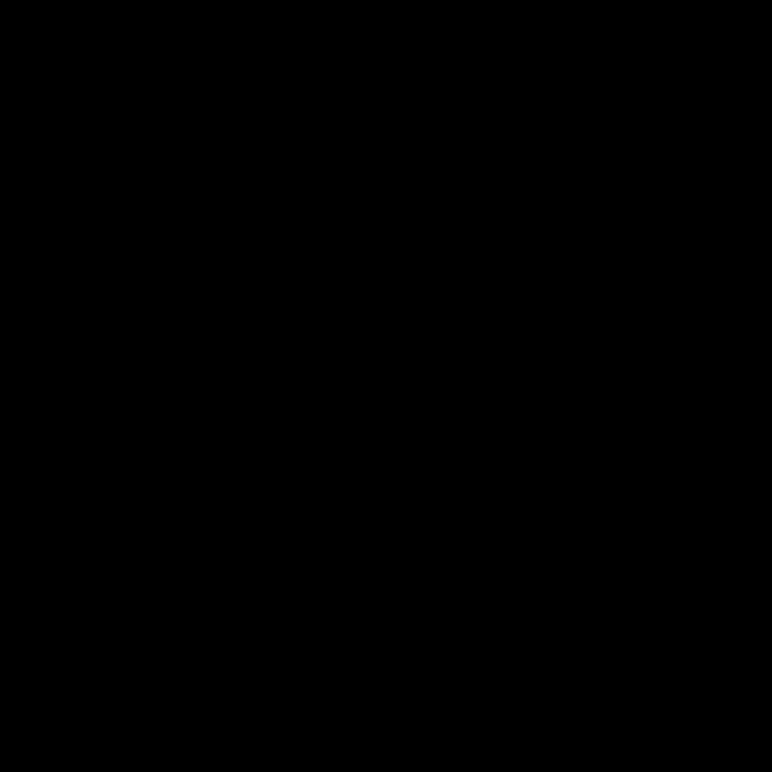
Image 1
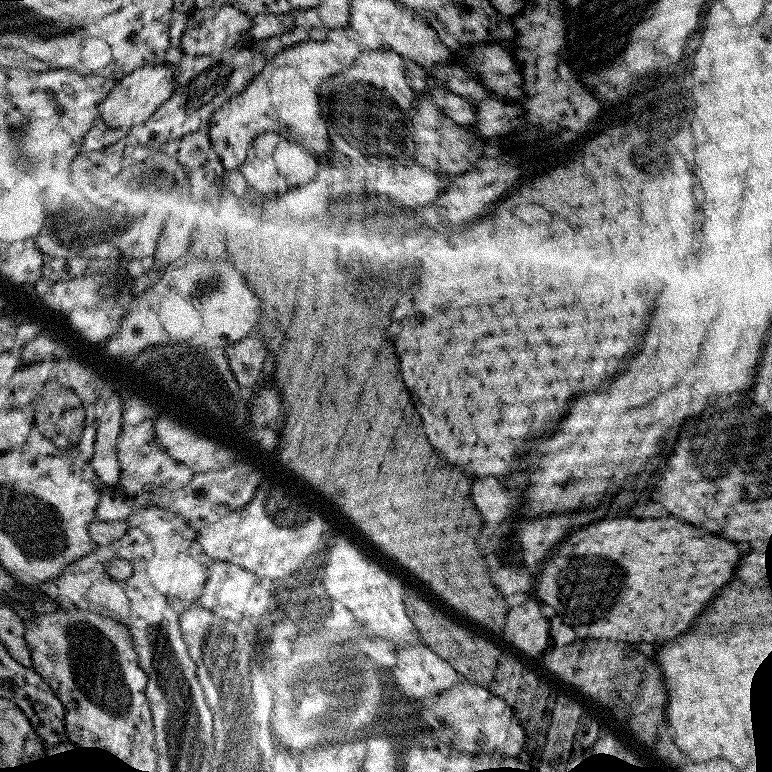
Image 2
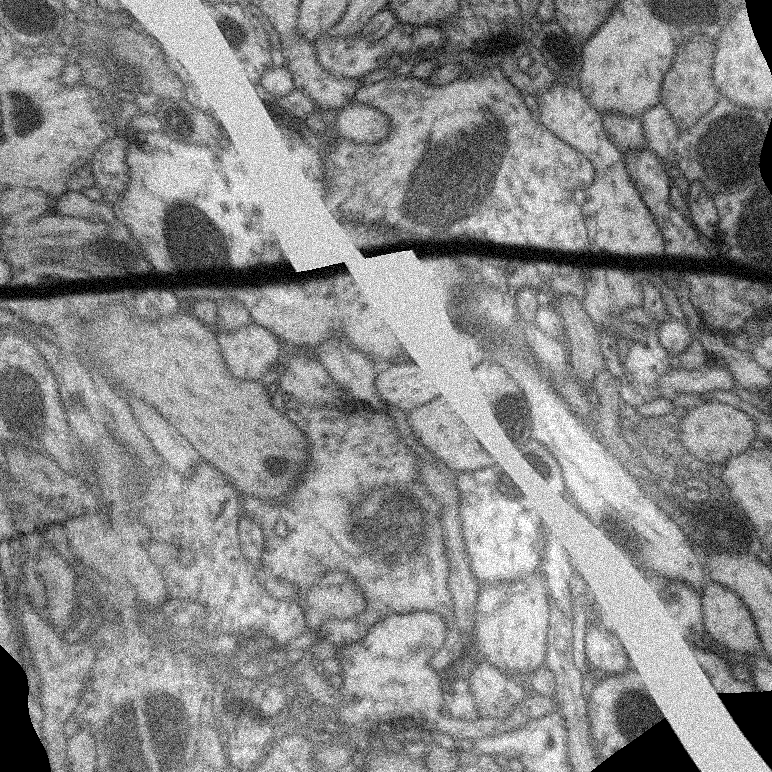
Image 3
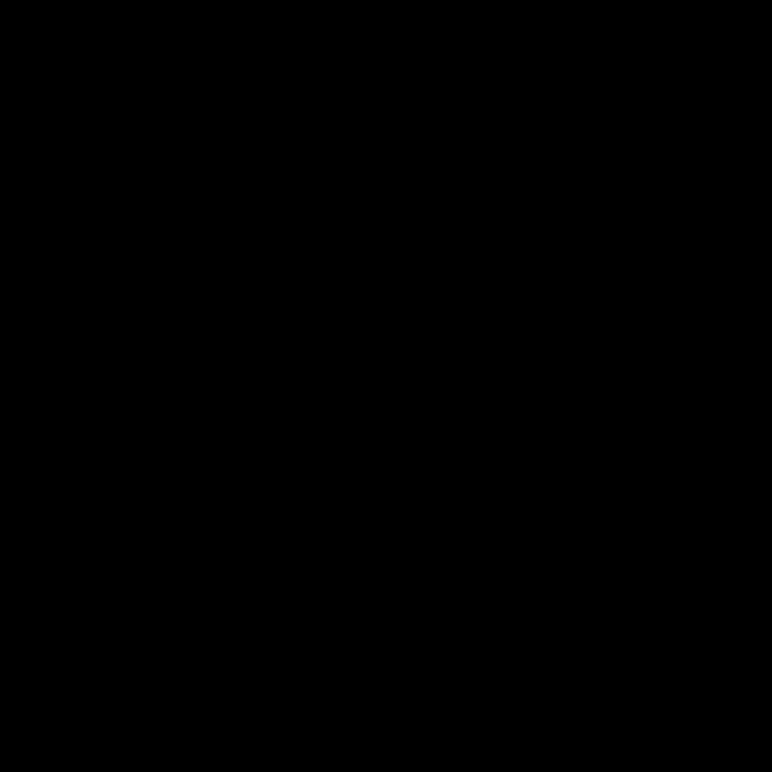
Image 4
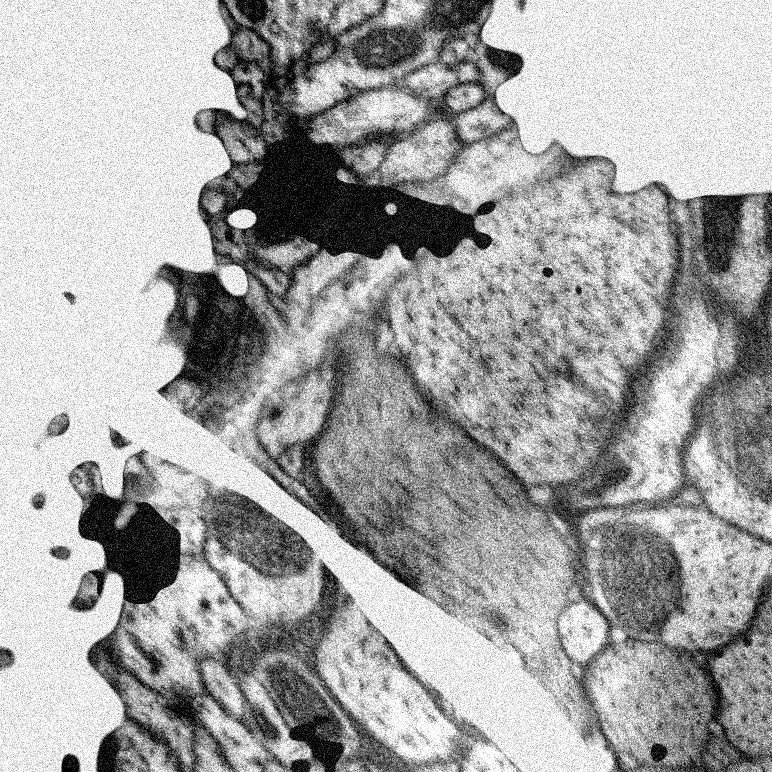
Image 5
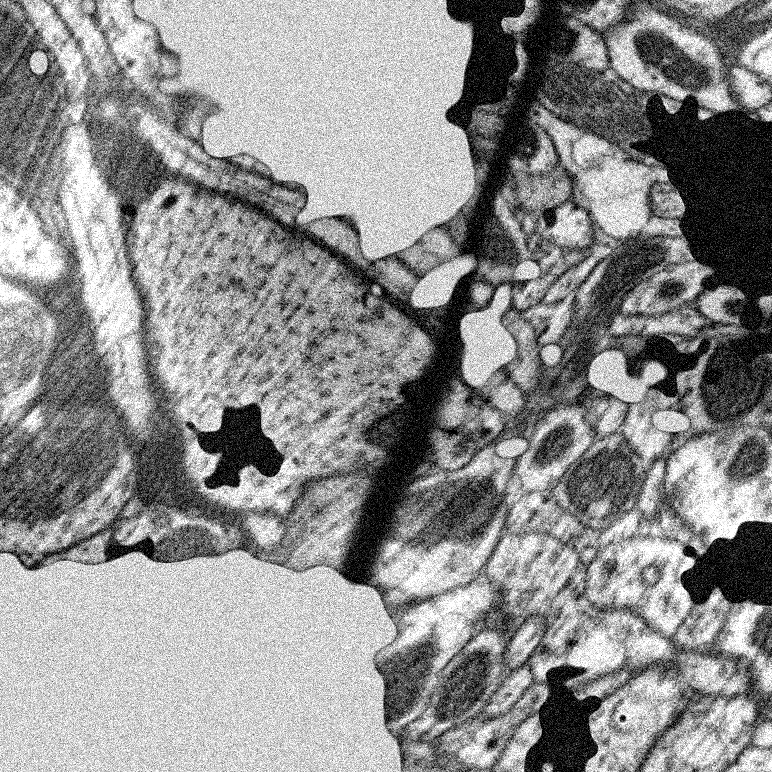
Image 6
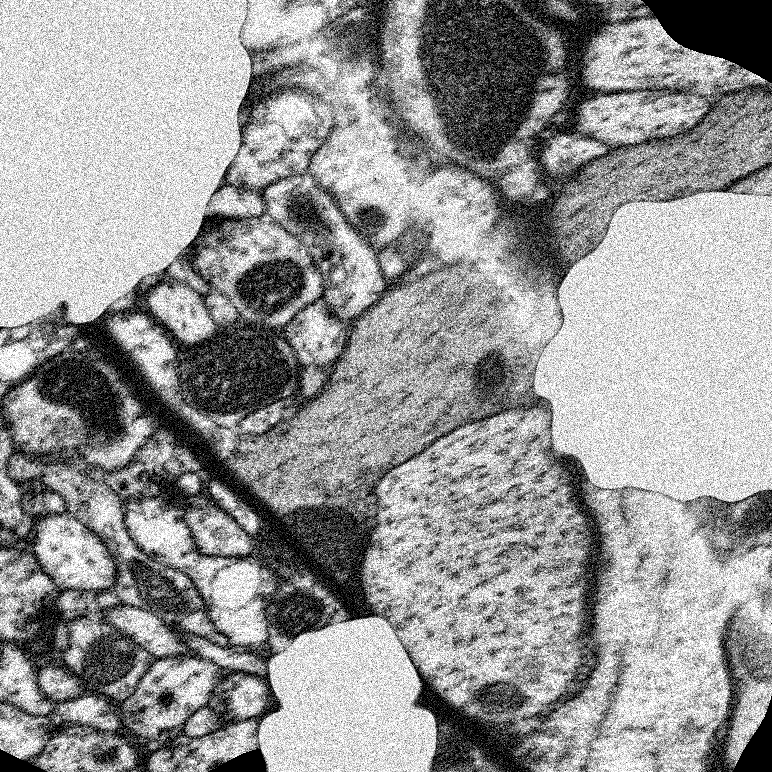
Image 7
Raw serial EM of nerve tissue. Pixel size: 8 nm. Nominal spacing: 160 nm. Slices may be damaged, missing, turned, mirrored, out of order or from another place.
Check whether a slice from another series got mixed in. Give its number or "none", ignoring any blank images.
3

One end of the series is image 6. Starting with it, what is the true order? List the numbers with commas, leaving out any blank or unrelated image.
6, 5, 2, 7

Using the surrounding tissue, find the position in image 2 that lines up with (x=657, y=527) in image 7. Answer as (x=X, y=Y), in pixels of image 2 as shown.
(x=657, y=402)

